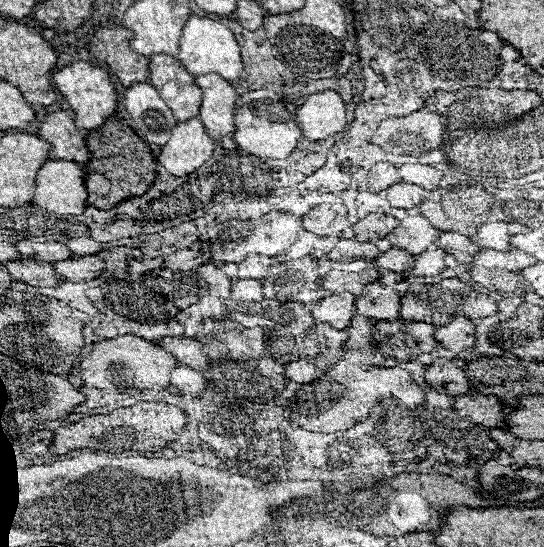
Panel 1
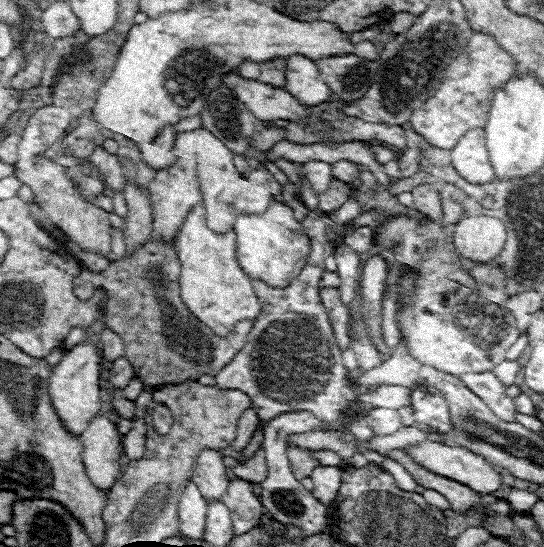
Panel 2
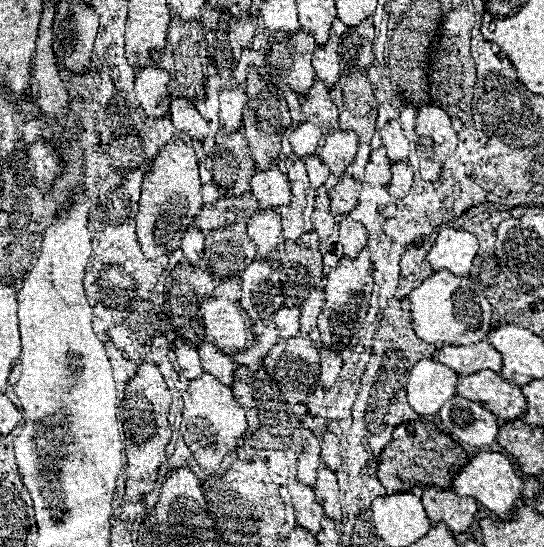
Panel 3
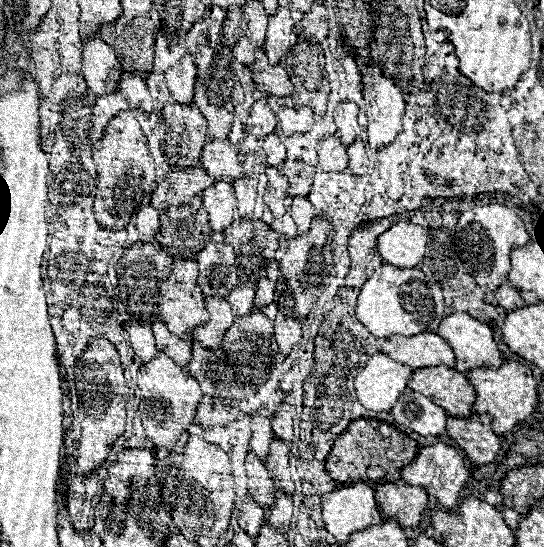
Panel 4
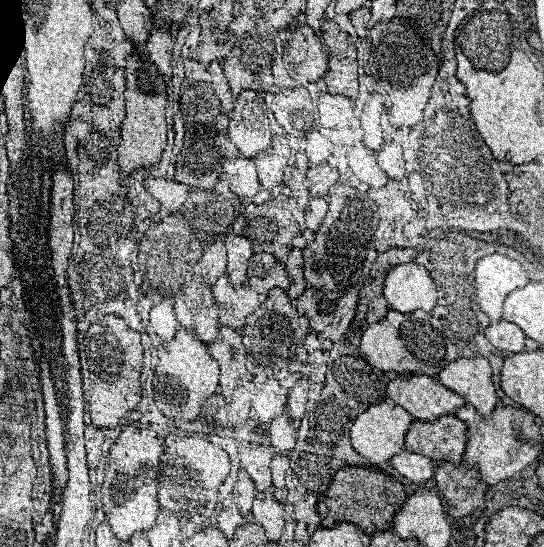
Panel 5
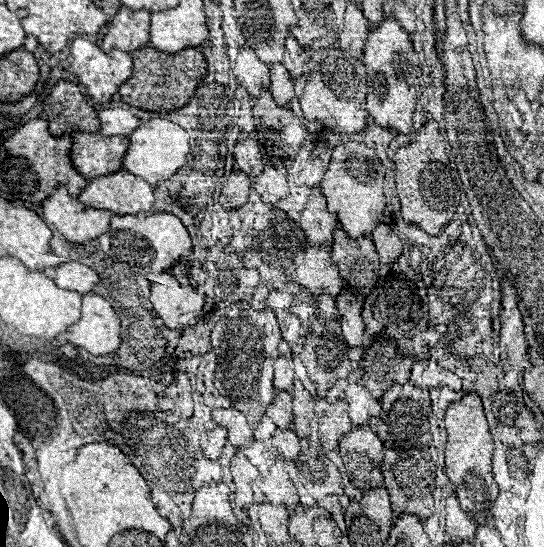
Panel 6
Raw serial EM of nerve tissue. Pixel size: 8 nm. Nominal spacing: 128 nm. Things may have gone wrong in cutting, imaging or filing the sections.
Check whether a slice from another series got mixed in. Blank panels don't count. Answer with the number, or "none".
2

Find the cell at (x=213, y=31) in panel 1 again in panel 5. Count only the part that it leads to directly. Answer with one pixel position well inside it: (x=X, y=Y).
(x=471, y=378)

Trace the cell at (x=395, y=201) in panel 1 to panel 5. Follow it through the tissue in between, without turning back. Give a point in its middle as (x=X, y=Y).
(x=363, y=162)

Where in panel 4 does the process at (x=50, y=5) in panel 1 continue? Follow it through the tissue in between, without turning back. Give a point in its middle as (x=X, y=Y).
(x=526, y=485)

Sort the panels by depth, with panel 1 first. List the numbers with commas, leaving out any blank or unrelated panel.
1, 3, 4, 5, 6

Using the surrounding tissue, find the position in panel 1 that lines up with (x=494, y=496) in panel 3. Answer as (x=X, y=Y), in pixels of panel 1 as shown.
(x=71, y=99)

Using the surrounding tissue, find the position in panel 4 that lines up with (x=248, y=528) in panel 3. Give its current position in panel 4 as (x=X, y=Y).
(x=206, y=519)

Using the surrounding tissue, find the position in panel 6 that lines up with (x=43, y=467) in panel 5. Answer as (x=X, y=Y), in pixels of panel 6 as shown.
(x=478, y=62)

